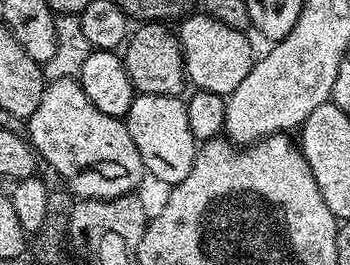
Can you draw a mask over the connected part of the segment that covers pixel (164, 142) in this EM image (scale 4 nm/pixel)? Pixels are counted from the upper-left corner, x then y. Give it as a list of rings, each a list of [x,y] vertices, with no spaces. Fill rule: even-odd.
[[[136,94],[132,99],[126,115],[126,125],[130,132],[130,140],[134,140],[134,148],[138,148],[138,156],[142,156],[142,164],[149,175],[152,174],[160,182],[165,182],[168,188],[177,186],[186,176],[190,176],[192,165],[196,159],[198,143],[194,132],[190,132],[190,123],[186,121],[185,99],[174,96],[150,96]]]

